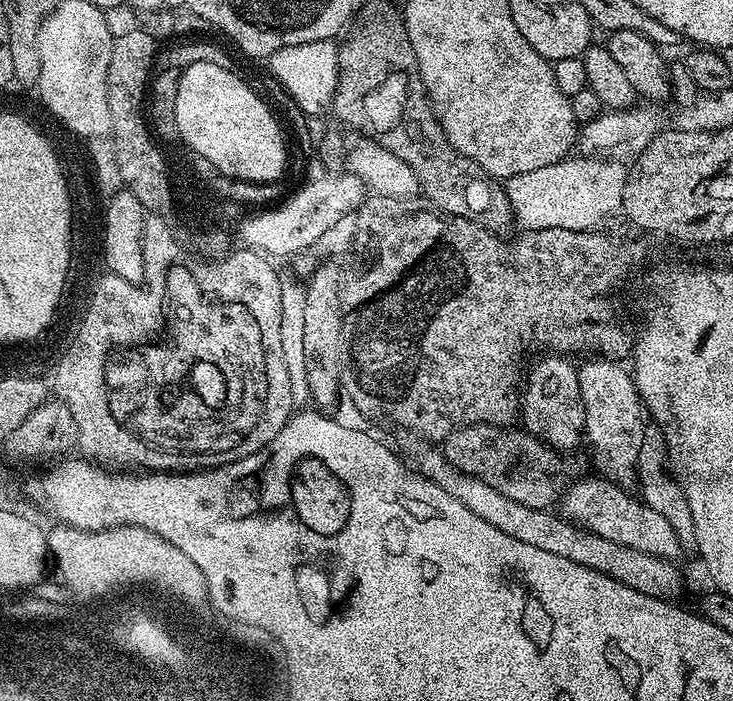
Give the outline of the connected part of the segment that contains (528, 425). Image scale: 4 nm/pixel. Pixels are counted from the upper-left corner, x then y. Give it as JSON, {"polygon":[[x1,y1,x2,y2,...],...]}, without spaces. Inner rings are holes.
{"polygon":[[560,354,541,355,535,361,537,364,531,365,522,392,523,427,561,454,568,454,571,448,578,447,580,440,582,444,584,436,584,407,582,390,578,386,578,368,568,360,571,359]]}

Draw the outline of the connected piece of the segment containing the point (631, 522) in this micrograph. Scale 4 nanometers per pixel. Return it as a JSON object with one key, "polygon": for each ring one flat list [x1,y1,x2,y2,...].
{"polygon":[[591,474,585,480,569,483,562,497,563,515,569,521,583,527,585,532,593,532,610,542,618,542,622,546,630,546,634,550,642,550,651,556,660,556,663,560,675,561,676,555,682,551,680,540,670,527,670,522,662,518,662,514,650,510,643,499,629,494,625,489,609,483,599,475]]}

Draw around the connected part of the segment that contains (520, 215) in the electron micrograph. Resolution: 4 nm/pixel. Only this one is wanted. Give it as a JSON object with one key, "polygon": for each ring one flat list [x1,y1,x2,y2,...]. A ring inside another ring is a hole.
{"polygon":[[576,154,558,161,554,166,542,166,542,170,514,174,503,181,515,223,529,232,551,228,586,232,600,226,612,211,620,208,626,186,625,165,612,159,616,158]]}

